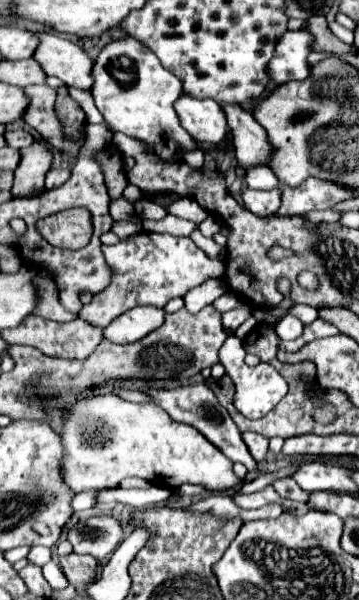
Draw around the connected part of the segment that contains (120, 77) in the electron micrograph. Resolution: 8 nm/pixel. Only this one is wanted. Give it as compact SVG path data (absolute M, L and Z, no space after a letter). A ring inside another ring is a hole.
M123 36L109 42L93 66L95 106L103 114L113 132L123 132L131 138L151 144L163 160L179 160L187 150L195 148L193 138L181 128L173 110L173 102L183 94L181 80L163 68L159 58L133 36Z

